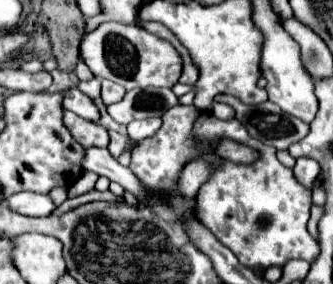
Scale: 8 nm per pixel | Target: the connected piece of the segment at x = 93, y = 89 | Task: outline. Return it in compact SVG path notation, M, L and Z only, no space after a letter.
M93 78L93 80L89 80L89 82L79 82L79 90L81 90L83 94L87 94L89 98L93 98L93 100L99 96L99 88L101 88L99 78Z

